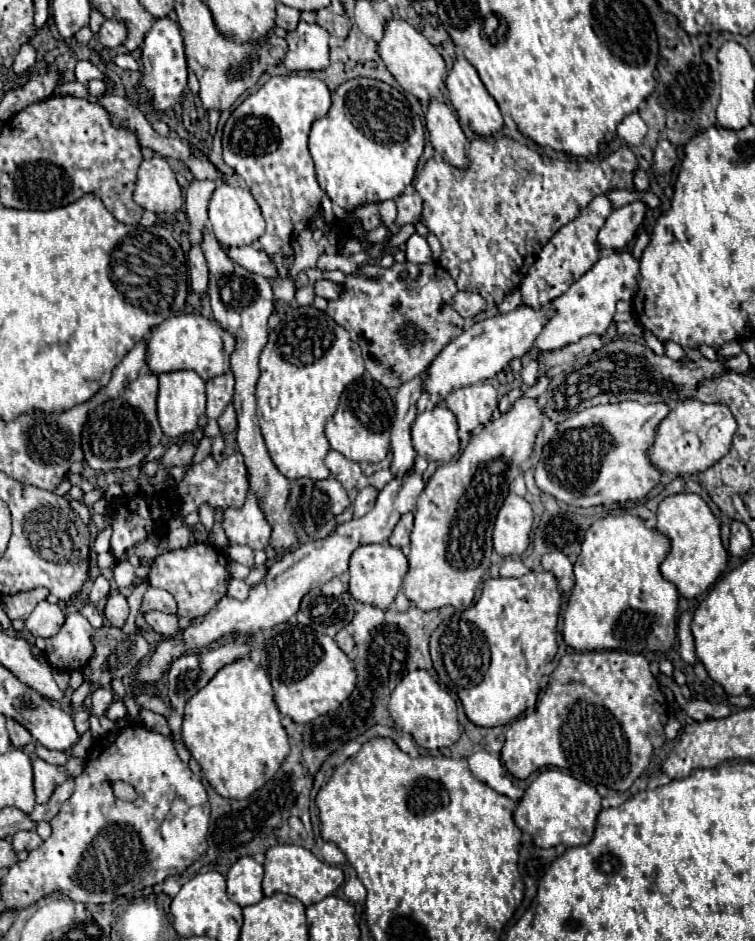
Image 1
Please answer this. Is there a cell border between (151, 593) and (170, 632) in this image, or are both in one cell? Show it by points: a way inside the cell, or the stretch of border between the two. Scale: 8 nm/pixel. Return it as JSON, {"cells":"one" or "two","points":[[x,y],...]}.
{"cells":"two","points":[[143,615],[145,613],[148,613],[150,610],[157,610],[160,612],[177,615]]}

